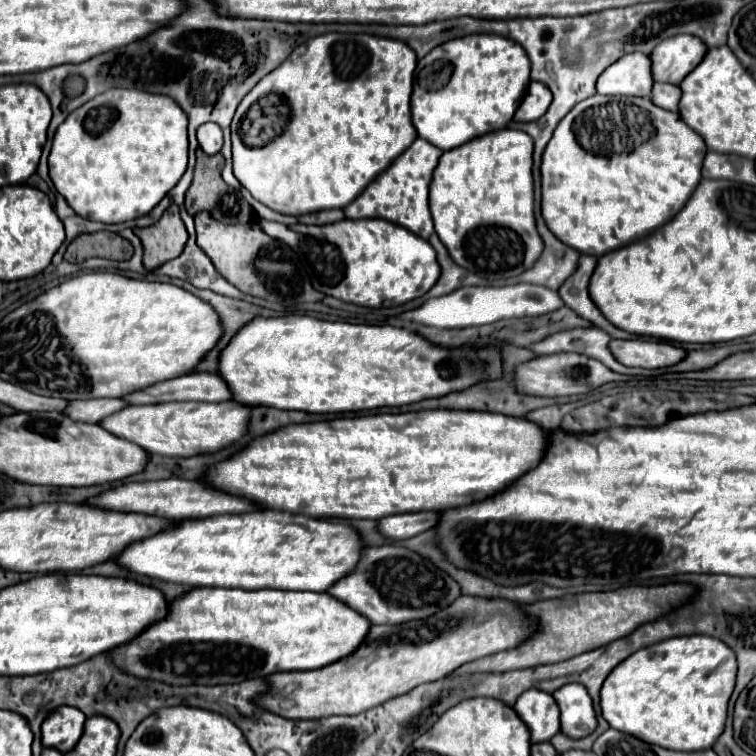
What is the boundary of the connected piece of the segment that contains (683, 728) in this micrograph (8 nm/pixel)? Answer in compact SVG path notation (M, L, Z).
M709 635L671 637L661 643L649 645L627 657L611 675L601 689L601 711L607 723L623 733L635 735L645 743L677 751L701 751L713 747L717 737L725 729L729 699L735 689L737 659L735 653L721 641Z

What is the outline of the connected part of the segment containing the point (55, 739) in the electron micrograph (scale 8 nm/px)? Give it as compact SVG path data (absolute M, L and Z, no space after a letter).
M75 707L55 709L41 725L41 743L43 747L53 747L61 753L71 751L83 733L85 715L75 711Z

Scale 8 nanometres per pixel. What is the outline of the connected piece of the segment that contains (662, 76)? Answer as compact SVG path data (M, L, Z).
M675 35L665 39L651 53L655 81L667 81L679 85L705 57L707 45L695 35Z

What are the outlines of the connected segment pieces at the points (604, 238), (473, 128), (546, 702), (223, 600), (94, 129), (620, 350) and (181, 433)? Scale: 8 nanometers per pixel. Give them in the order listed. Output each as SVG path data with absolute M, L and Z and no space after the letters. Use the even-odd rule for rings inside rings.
M593 95L557 125L541 163L541 213L553 235L571 243L577 251L601 257L623 245L647 237L687 203L701 181L701 167L707 153L699 137L679 113L657 107L649 97Z
M465 35L451 39L417 63L411 115L425 141L449 151L475 137L507 127L529 87L531 61L519 43L501 35Z
M539 689L525 691L513 709L529 727L531 743L549 741L555 733L559 733L559 707L553 695Z
M193 589L179 599L175 599L169 607L169 617L165 621L155 623L147 631L143 631L137 639L129 641L127 645L121 645L111 651L111 657L115 665L121 669L127 669L131 675L145 677L145 679L157 679L169 685L227 685L227 683L241 683L245 679L255 677L269 677L279 671L305 671L305 669L321 669L325 665L331 665L351 653L357 651L357 647L367 639L367 633L371 629L371 621L351 609L347 603L331 597L329 593L313 593L313 591L279 591L279 589L259 589L259 591L245 591L245 589Z
M109 89L57 127L49 175L69 207L101 223L123 223L147 215L187 169L187 115L171 97L139 89Z
M611 341L611 351L615 357L627 365L627 367L645 367L645 369L659 369L659 367L671 367L685 359L687 351L683 347L675 347L671 343L659 343L659 341Z
M237 401L227 403L157 403L157 405L129 405L123 411L103 419L103 427L117 437L127 437L141 445L151 455L165 457L193 457L203 453L217 453L249 433L251 407Z

